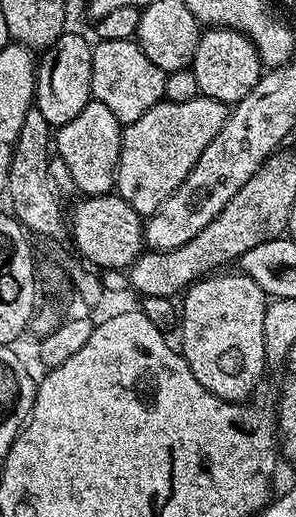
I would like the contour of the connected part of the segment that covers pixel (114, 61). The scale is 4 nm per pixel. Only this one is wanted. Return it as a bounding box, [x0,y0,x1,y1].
[90,40,167,123]

